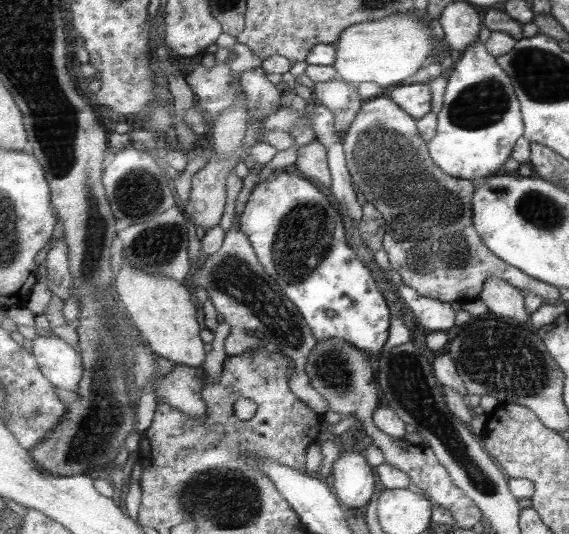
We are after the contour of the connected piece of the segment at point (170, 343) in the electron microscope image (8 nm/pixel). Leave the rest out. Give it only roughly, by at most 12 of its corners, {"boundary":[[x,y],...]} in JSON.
{"boundary":[[133,269],[123,313],[169,361],[203,369],[199,305],[183,283]]}

